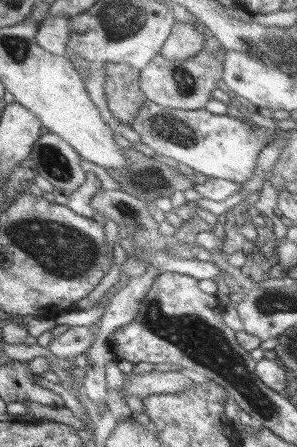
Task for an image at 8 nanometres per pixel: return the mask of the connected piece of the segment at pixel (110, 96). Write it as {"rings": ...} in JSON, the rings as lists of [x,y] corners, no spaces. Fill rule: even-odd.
{"rings":[[[112,64],[104,66],[104,95],[110,114],[124,126],[136,120],[146,98],[139,88],[139,71],[132,66]]]}

